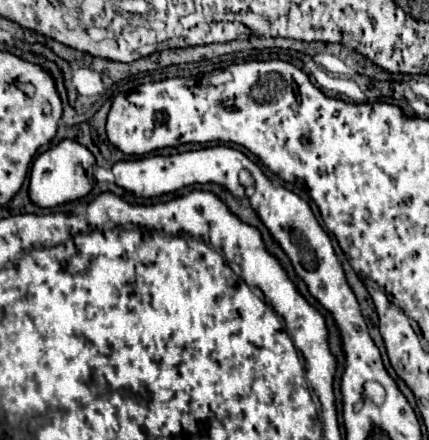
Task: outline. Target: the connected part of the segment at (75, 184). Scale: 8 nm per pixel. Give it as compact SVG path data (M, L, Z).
M62 140L58 146L42 152L34 160L30 172L30 200L42 208L52 208L82 198L82 172L94 164L96 160L88 148L74 140Z

